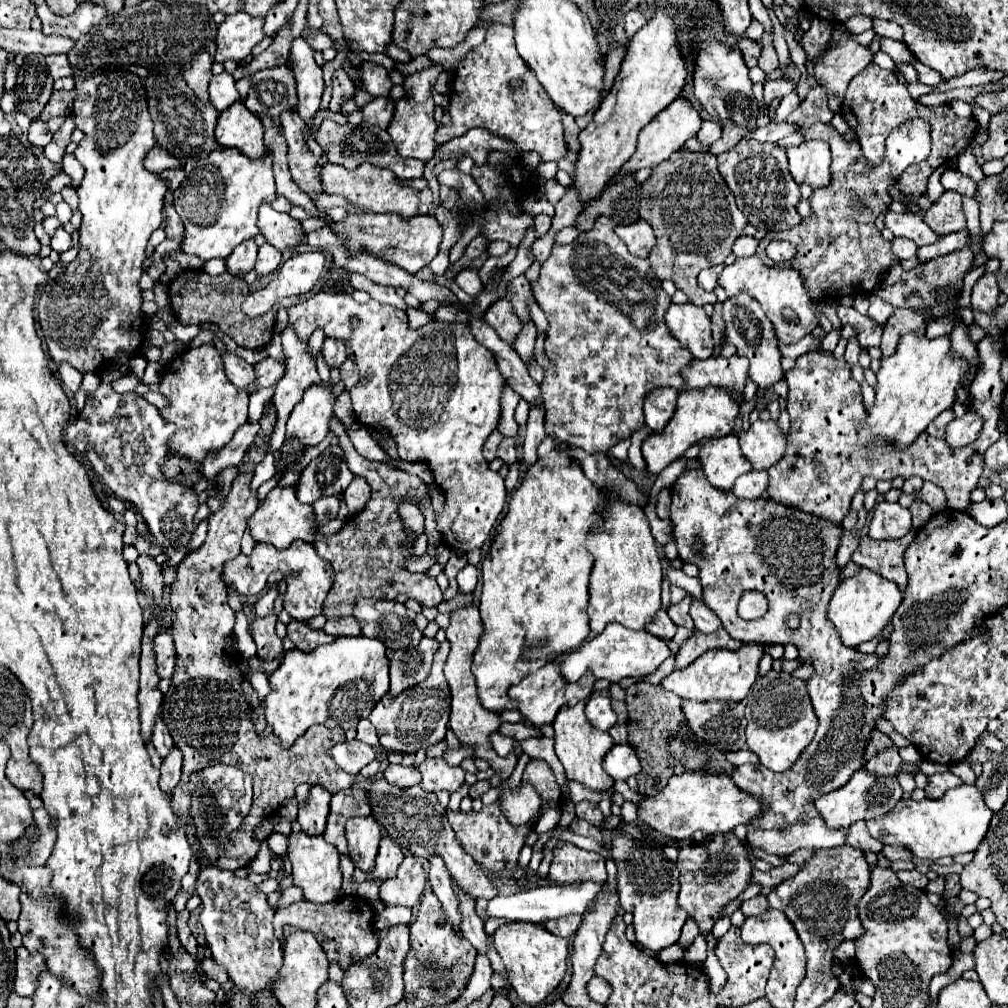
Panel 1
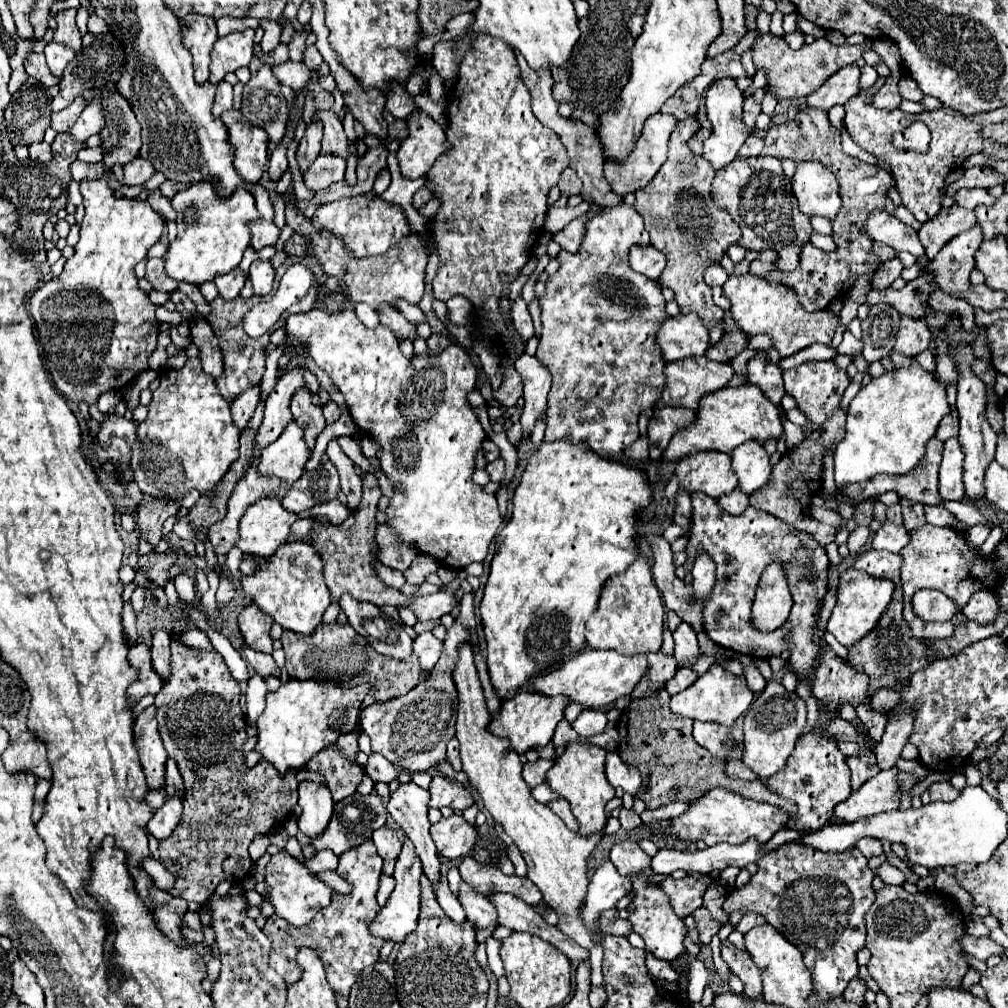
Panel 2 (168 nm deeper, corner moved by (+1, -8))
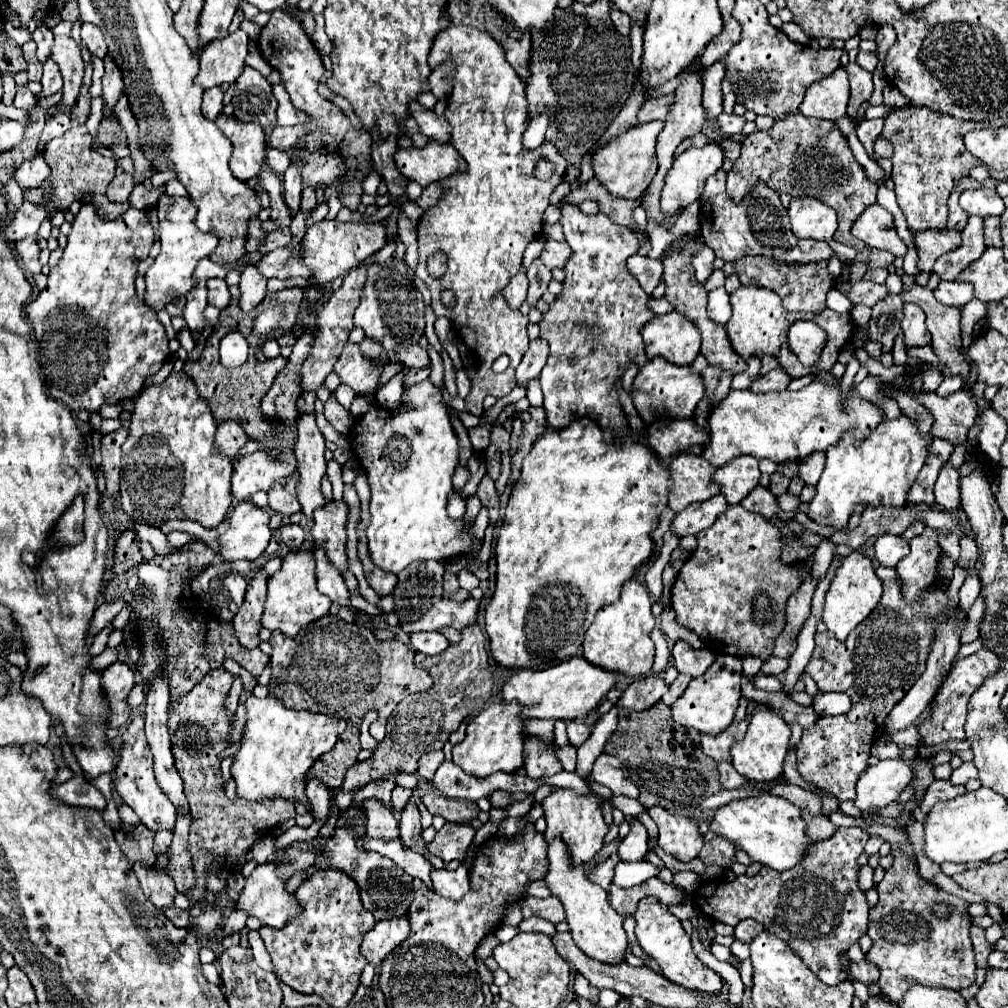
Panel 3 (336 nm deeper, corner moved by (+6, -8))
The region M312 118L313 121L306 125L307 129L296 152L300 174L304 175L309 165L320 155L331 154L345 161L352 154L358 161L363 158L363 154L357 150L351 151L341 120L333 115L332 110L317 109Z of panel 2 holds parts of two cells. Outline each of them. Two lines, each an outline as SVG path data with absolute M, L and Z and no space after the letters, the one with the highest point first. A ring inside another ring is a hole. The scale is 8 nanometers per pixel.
M317 109L312 118L314 121L322 122L322 140L319 151L321 156L331 154L341 157L345 161L352 154L355 155L355 159L358 161L363 158L363 154L359 154L357 150L354 150L354 152L351 151L350 142L347 140L341 120L333 115L332 110L325 111Z
M312 121L306 125L304 136L299 142L296 152L297 162L299 163L300 174L304 175L305 171L309 168L309 165L316 160L317 156L320 156L319 151L321 149L322 140L322 122Z

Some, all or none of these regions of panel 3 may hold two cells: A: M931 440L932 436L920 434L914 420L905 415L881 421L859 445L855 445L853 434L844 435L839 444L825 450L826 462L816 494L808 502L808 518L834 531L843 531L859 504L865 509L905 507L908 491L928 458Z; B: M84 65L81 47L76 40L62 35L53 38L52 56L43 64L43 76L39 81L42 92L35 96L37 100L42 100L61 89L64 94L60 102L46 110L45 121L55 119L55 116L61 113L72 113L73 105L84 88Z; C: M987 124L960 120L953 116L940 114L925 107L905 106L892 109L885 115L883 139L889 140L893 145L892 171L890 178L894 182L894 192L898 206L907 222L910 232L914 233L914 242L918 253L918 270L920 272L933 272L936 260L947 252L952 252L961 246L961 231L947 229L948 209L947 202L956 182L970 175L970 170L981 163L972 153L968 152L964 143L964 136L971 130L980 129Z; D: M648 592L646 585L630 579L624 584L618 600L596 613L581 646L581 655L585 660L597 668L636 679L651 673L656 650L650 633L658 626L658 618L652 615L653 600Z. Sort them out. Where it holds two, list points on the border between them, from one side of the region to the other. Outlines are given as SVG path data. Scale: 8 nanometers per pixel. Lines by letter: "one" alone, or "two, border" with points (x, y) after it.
A: one
B: two, border (50, 59), (59, 68), (62, 88)
C: two, border (946, 229), (925, 229), (914, 233)
D: one

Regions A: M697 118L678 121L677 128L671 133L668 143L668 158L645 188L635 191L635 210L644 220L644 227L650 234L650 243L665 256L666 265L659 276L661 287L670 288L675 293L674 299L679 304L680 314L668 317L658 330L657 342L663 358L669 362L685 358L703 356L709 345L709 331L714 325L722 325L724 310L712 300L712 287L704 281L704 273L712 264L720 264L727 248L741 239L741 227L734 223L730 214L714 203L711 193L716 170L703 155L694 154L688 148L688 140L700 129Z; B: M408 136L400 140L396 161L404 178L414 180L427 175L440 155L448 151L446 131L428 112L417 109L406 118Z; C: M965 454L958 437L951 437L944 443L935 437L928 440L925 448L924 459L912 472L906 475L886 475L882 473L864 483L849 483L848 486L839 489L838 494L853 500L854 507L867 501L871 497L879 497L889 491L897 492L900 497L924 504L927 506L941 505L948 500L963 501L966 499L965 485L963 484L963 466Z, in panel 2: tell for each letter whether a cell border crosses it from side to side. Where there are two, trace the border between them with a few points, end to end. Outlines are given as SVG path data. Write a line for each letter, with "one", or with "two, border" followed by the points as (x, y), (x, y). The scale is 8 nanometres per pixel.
A: two, border (680, 313), (695, 313), (708, 328)
B: one
C: two, border (944, 443), (941, 448), (937, 472), (937, 491), (945, 500)

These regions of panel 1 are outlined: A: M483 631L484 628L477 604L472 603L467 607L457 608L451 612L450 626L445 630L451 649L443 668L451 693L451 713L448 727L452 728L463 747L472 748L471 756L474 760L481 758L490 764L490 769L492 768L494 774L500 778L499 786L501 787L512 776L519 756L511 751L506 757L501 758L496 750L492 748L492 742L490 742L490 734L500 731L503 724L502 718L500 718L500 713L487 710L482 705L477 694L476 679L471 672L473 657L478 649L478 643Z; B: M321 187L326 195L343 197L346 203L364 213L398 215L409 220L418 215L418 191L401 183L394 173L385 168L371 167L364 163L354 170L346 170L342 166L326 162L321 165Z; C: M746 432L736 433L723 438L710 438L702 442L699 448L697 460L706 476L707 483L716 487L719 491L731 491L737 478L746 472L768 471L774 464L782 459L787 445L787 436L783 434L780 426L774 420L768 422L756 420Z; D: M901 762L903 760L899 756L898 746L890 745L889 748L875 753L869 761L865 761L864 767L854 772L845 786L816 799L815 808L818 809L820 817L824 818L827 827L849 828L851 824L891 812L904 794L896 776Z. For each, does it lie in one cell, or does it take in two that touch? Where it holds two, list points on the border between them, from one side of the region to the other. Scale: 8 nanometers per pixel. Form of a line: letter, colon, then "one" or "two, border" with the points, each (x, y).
A: one
B: one
C: two, border (738, 435), (738, 446), (741, 453), (753, 469)
D: two, border (863, 768), (868, 772), (876, 774), (895, 775)

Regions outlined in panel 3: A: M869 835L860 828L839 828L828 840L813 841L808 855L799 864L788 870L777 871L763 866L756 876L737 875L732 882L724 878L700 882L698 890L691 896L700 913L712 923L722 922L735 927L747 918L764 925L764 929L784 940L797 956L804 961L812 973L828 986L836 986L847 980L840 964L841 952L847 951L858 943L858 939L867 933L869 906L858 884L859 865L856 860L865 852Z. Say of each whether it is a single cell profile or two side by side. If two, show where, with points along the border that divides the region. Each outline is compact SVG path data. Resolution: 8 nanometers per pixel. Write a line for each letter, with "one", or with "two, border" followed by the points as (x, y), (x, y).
A: one

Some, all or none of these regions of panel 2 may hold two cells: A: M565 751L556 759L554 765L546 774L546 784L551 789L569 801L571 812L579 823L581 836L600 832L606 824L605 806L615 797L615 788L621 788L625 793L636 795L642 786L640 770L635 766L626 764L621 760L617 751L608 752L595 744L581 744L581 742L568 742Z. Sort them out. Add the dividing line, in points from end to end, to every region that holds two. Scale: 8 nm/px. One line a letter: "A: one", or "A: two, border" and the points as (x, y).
A: two, border (608, 752), (605, 756), (604, 774), (605, 779), (614, 788)

